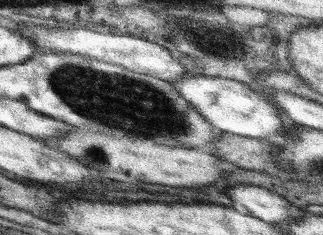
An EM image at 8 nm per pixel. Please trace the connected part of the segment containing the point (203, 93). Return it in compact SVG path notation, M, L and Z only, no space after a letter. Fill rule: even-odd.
M196 73L181 75L171 83L179 96L190 102L195 111L199 111L199 115L218 131L263 139L284 130L275 106L263 95L238 80L213 78Z

